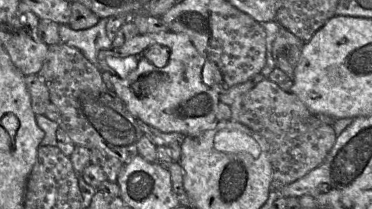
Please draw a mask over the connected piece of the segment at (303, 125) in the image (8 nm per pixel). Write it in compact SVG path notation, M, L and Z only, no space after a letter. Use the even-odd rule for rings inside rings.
M265 78L238 96L231 105L231 120L260 134L267 142L272 165L272 190L279 191L318 167L332 149L337 135L333 125L311 113L300 99Z

